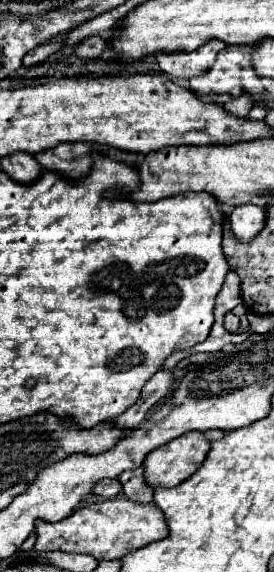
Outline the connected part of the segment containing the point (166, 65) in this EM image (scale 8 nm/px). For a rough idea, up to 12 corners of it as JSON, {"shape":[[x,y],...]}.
{"shape":[[209,39],[191,53],[155,55],[173,79],[191,79],[211,67],[225,47]]}

